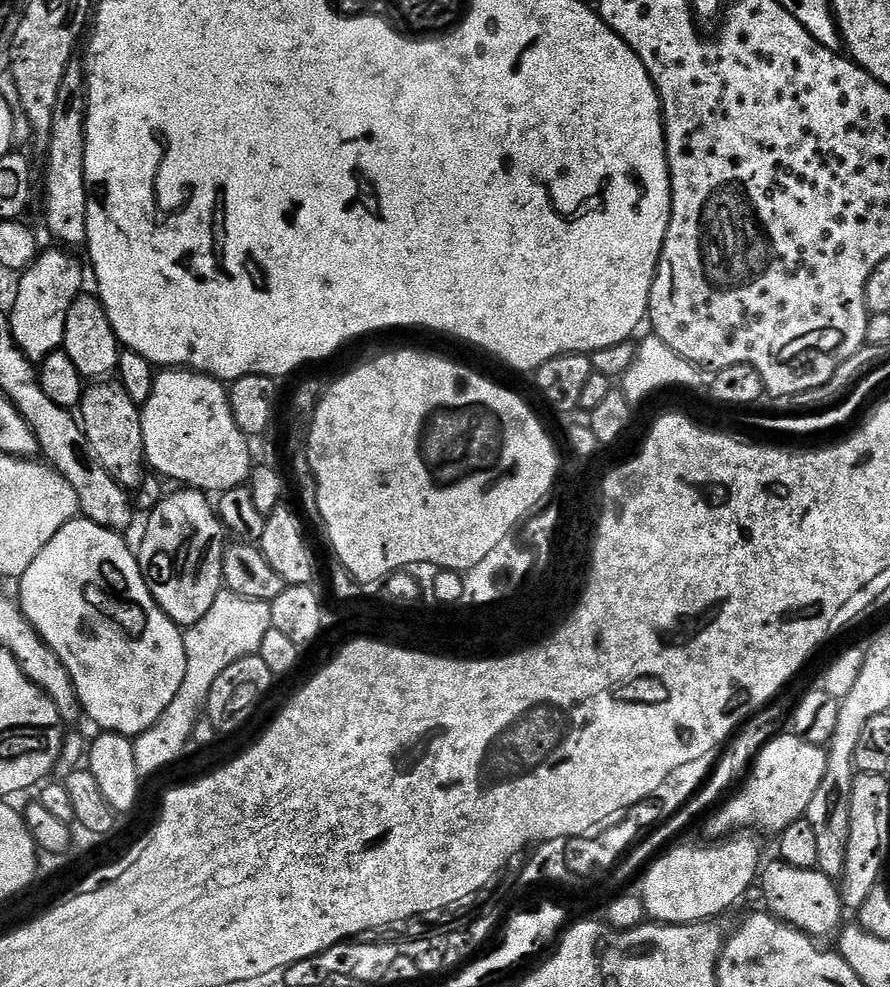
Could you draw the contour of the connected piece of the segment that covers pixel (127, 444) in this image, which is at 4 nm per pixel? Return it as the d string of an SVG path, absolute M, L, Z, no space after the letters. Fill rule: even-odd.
M118 382L89 383L78 409L80 427L84 429L94 462L125 490L139 489L146 476L140 409L141 405L130 402L130 394Z

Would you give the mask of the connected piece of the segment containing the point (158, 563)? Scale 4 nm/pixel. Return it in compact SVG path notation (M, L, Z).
M176 490L165 495L152 512L147 513L148 525L144 528L144 537L138 544L138 559L150 594L156 604L174 623L187 626L203 618L214 598L225 587L224 549L226 547L226 529L220 522L217 509L207 495L195 490Z

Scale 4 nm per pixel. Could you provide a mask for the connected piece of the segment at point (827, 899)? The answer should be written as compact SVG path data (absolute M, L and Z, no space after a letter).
M773 858L763 865L758 876L758 888L764 891L767 911L778 917L784 924L805 932L807 936L821 938L831 932L839 933L842 928L840 919L846 915L844 903L840 900L837 881L831 880L820 869L790 866L782 859Z

